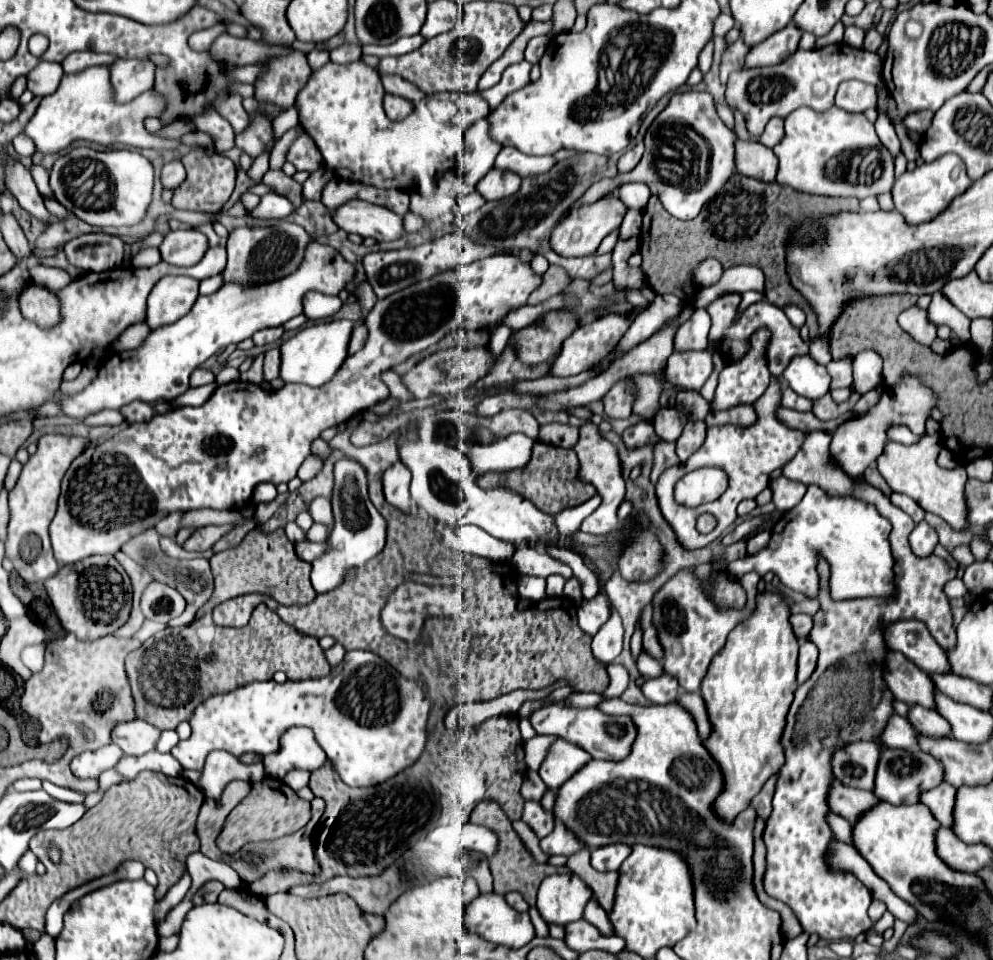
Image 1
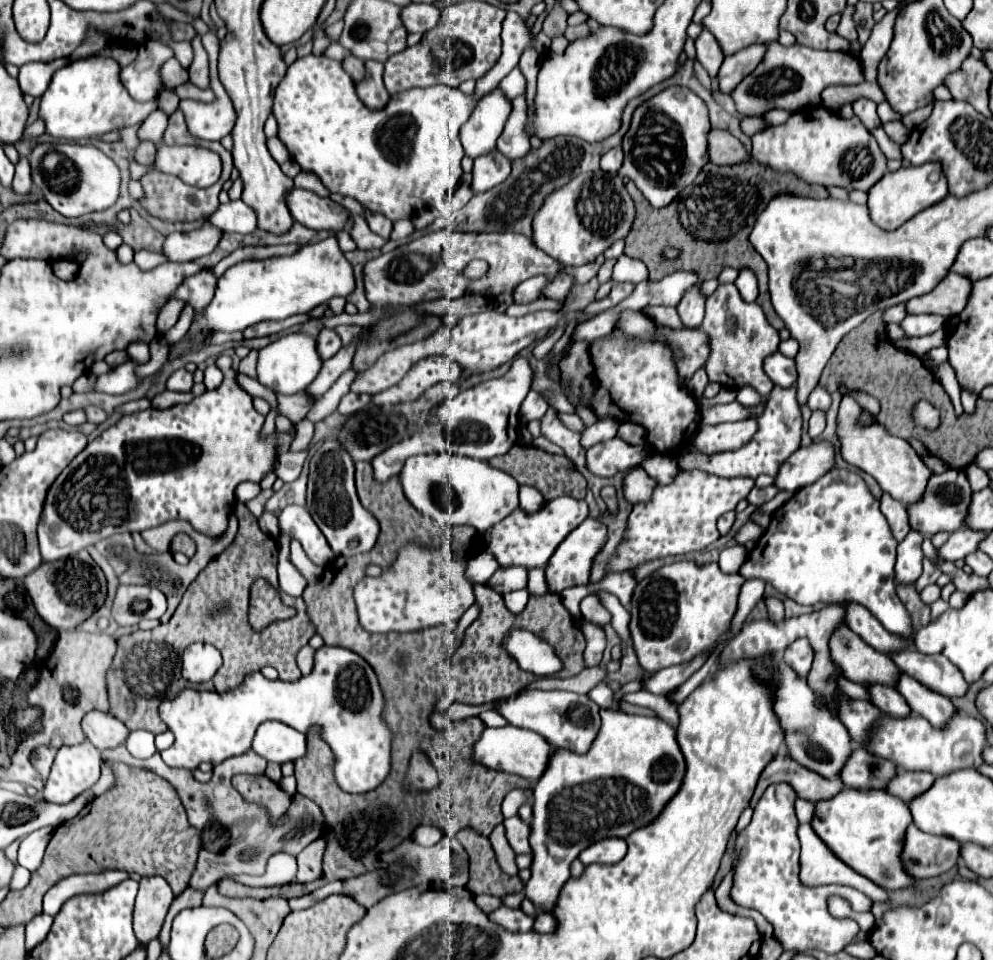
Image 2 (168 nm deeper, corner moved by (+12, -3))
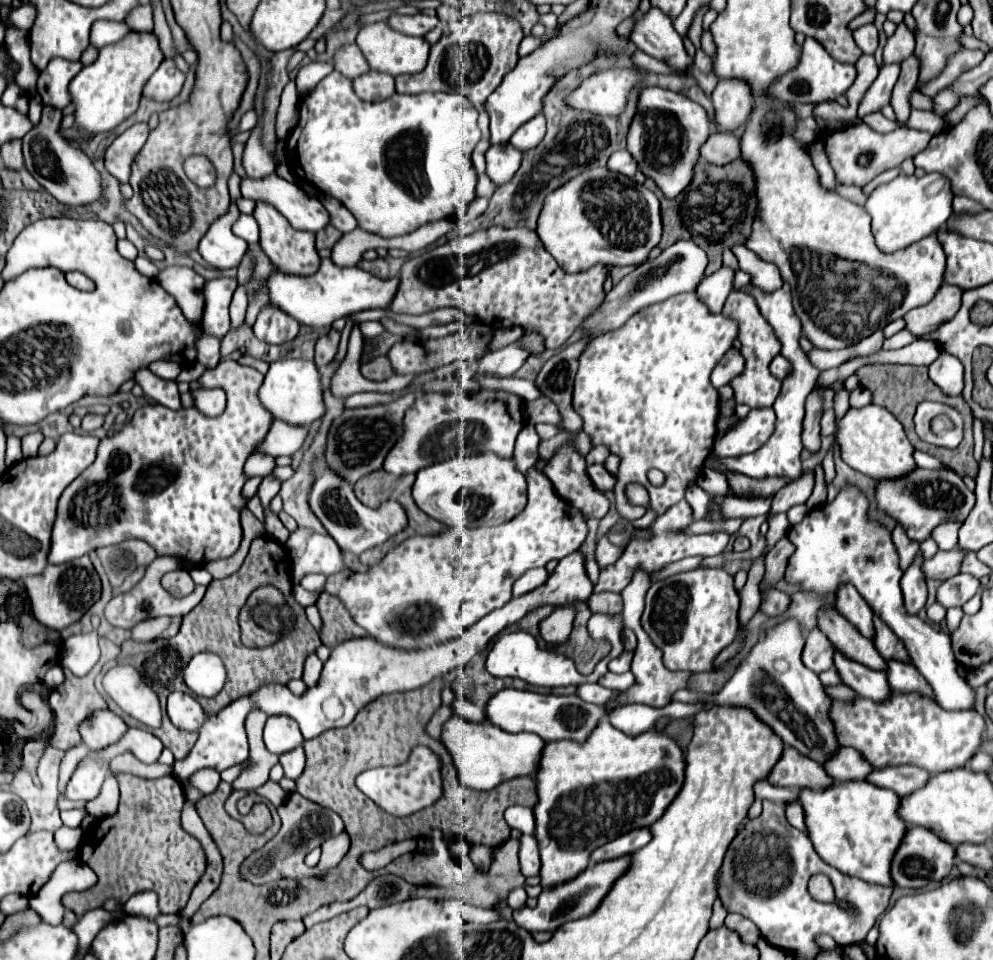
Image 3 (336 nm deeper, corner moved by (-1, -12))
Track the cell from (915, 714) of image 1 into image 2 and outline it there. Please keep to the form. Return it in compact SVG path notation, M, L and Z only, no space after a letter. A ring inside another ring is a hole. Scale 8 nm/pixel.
M869 687L869 693L871 703L877 705L881 713L895 719L907 719L911 715L911 707L905 703L899 691L893 691L893 687Z

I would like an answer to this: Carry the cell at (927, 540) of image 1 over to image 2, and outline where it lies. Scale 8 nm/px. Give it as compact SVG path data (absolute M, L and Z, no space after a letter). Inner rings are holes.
M909 531L907 537L897 545L897 563L895 563L895 577L901 583L915 583L921 575L921 551L923 535L919 531Z

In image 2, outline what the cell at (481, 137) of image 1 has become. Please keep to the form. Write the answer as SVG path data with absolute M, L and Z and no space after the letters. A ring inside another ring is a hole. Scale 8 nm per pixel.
M499 89L481 99L469 117L469 123L465 123L459 131L467 157L477 159L481 155L489 155L495 149L495 141L499 139L511 109L511 101Z

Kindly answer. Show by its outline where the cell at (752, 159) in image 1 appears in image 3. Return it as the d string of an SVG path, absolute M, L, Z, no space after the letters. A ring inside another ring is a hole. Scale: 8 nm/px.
M710 134L700 148L700 158L710 164L728 164L736 160L738 152L738 138L732 134Z

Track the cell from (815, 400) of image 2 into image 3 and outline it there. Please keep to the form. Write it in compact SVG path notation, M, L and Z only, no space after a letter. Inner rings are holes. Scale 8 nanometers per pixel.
M826 410L822 414L822 422L820 422L820 434L822 436L832 436L834 430L836 430L836 424L834 424L834 410Z

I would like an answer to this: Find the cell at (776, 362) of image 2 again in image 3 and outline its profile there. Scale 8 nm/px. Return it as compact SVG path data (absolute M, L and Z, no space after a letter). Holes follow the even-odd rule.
M776 356L774 360L772 360L772 364L770 364L770 372L778 378L778 380L782 380L782 376L786 376L786 372L790 370L790 362L784 358L784 356Z

